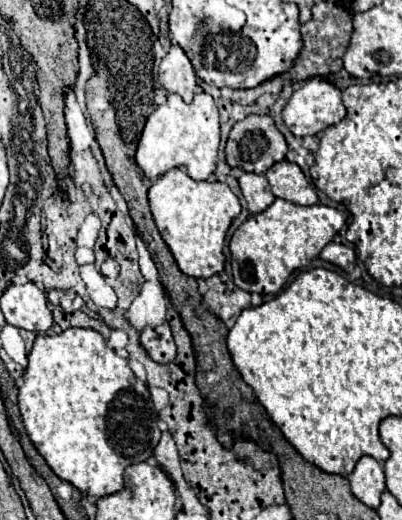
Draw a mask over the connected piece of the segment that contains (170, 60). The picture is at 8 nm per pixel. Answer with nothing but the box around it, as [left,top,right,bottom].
[158,44,198,104]

